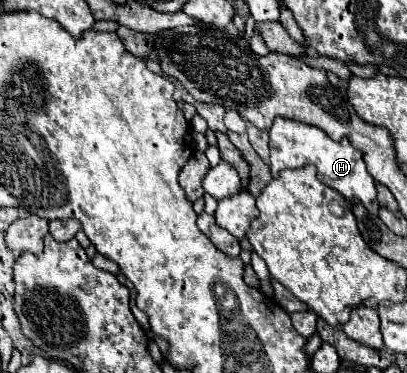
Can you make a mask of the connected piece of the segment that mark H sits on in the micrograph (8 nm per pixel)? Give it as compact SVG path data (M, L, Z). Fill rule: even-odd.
M276 118L272 128L270 128L270 170L272 176L276 178L282 170L286 168L302 168L314 164L316 166L316 178L340 192L344 198L358 198L370 214L378 214L378 200L376 200L376 182L370 176L362 154L352 148L348 140L338 140L334 142L316 126L300 124L296 120L288 118Z

